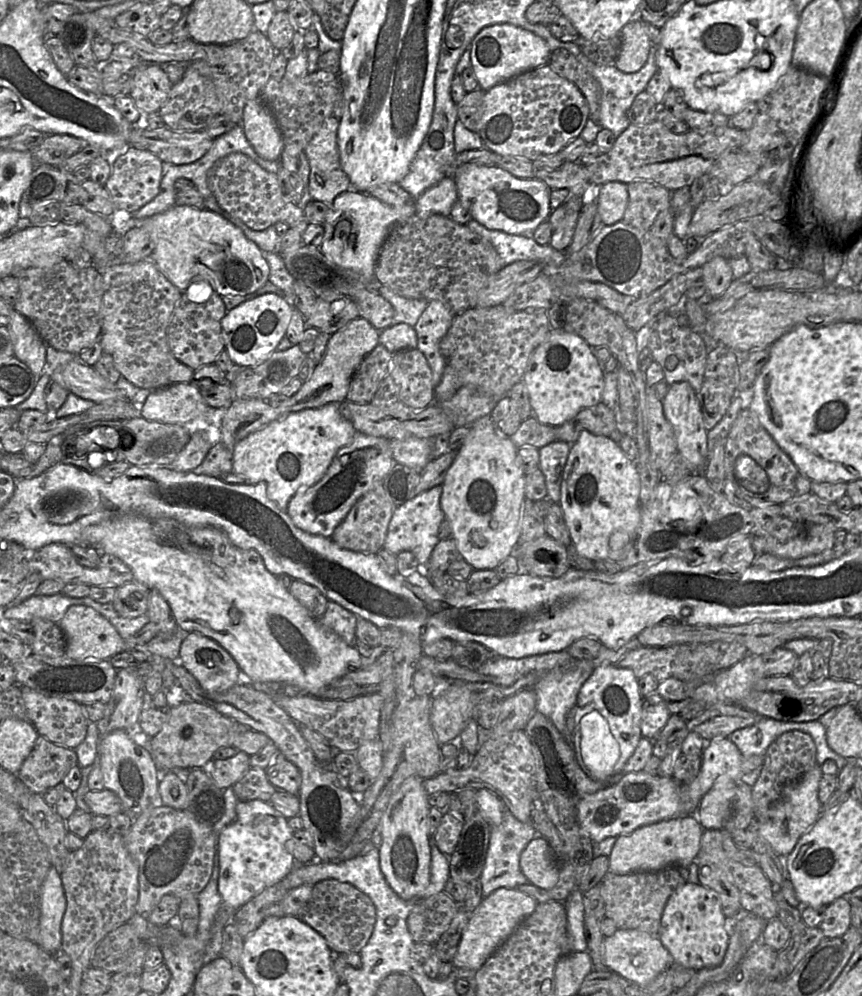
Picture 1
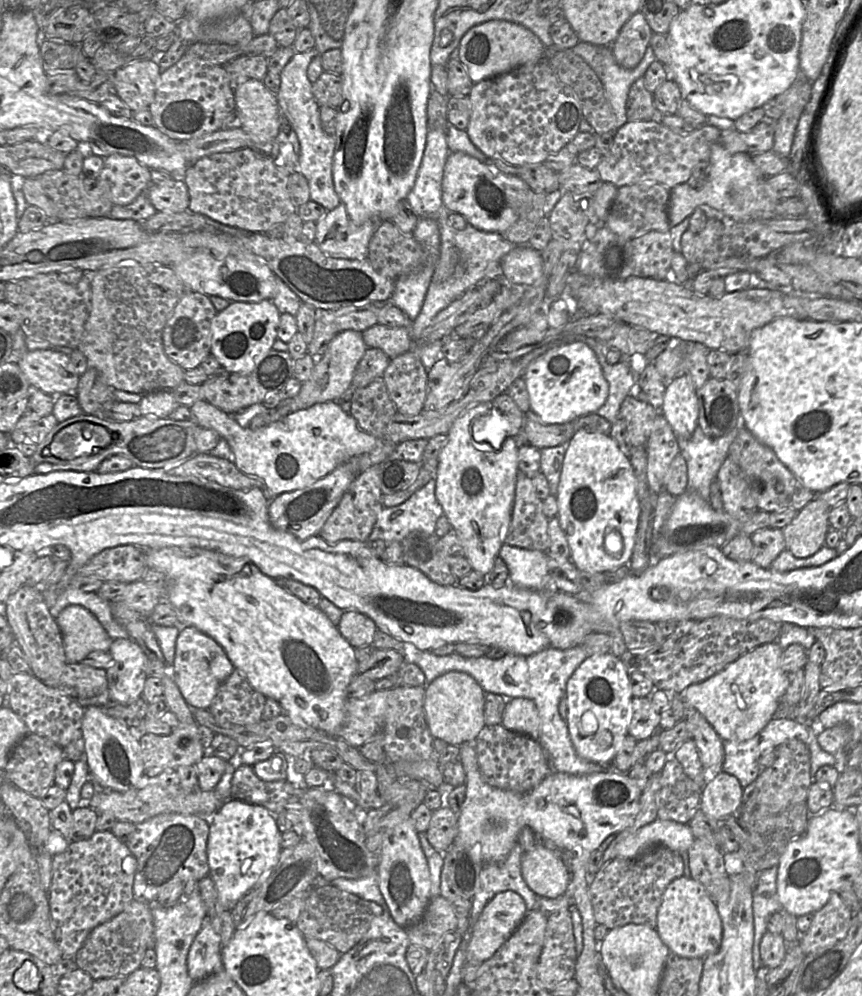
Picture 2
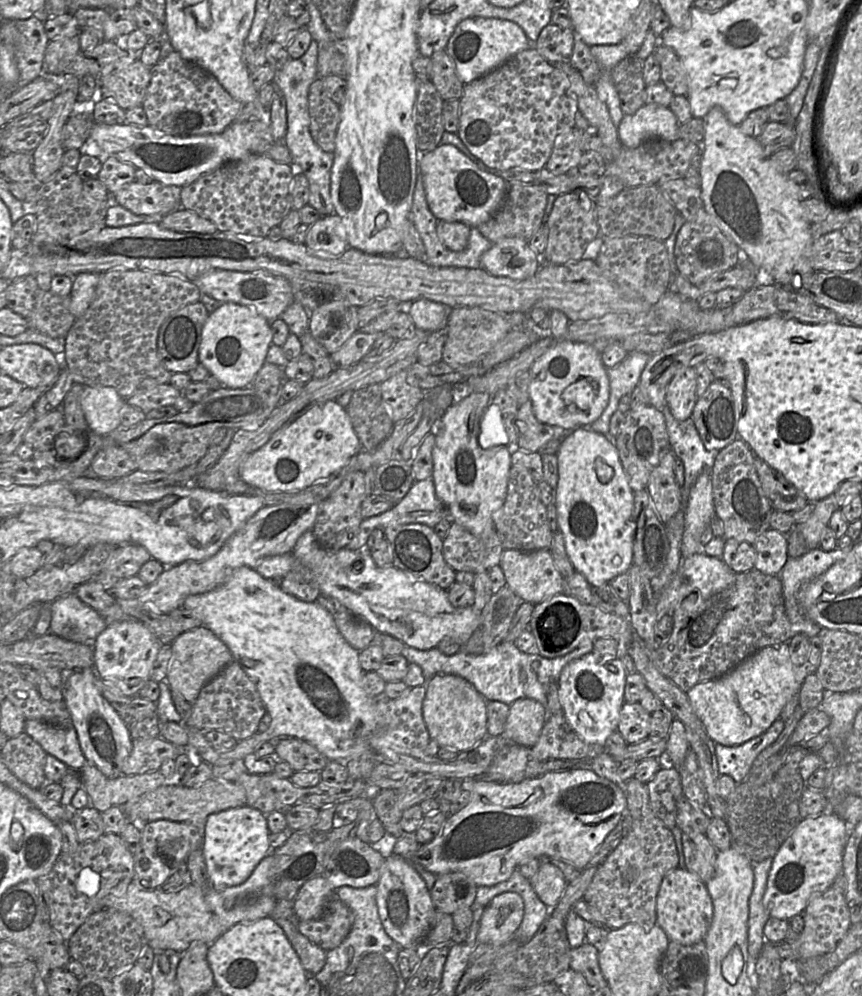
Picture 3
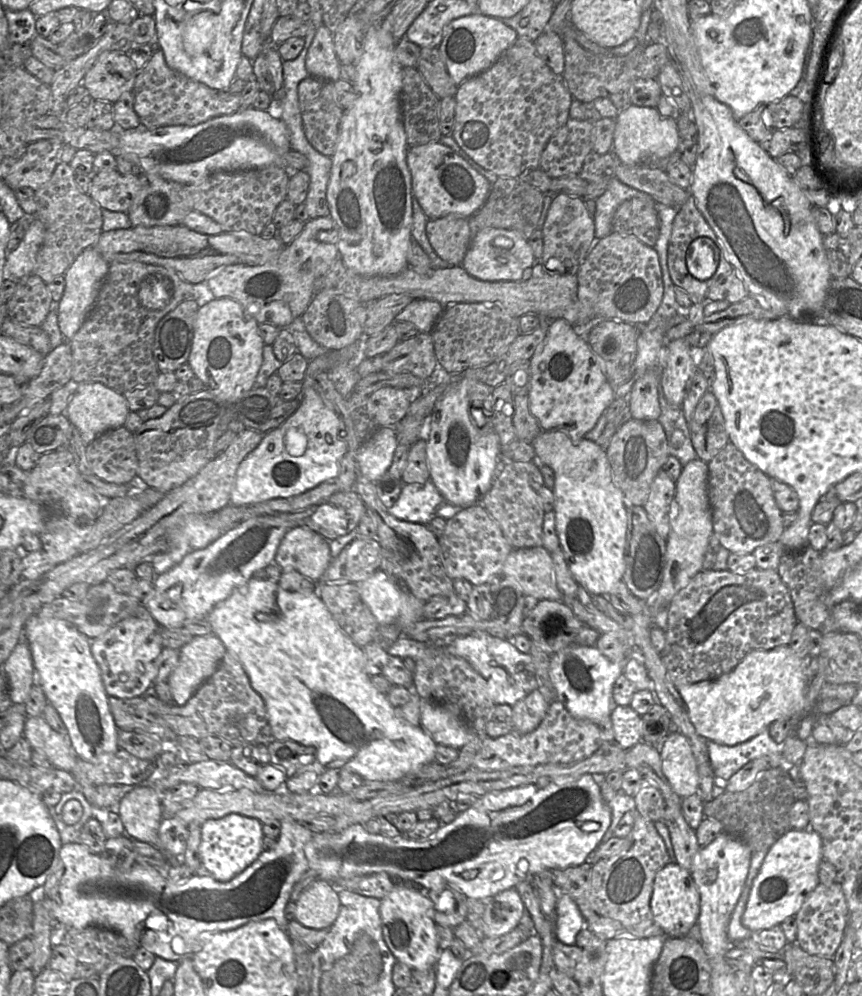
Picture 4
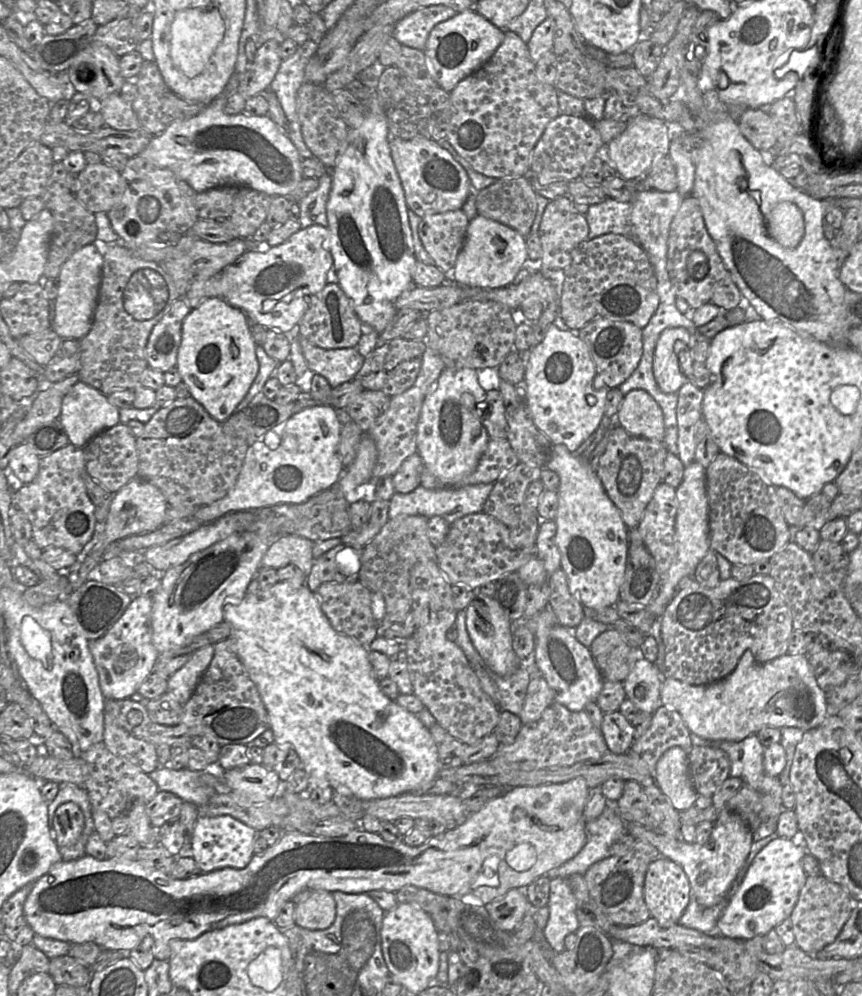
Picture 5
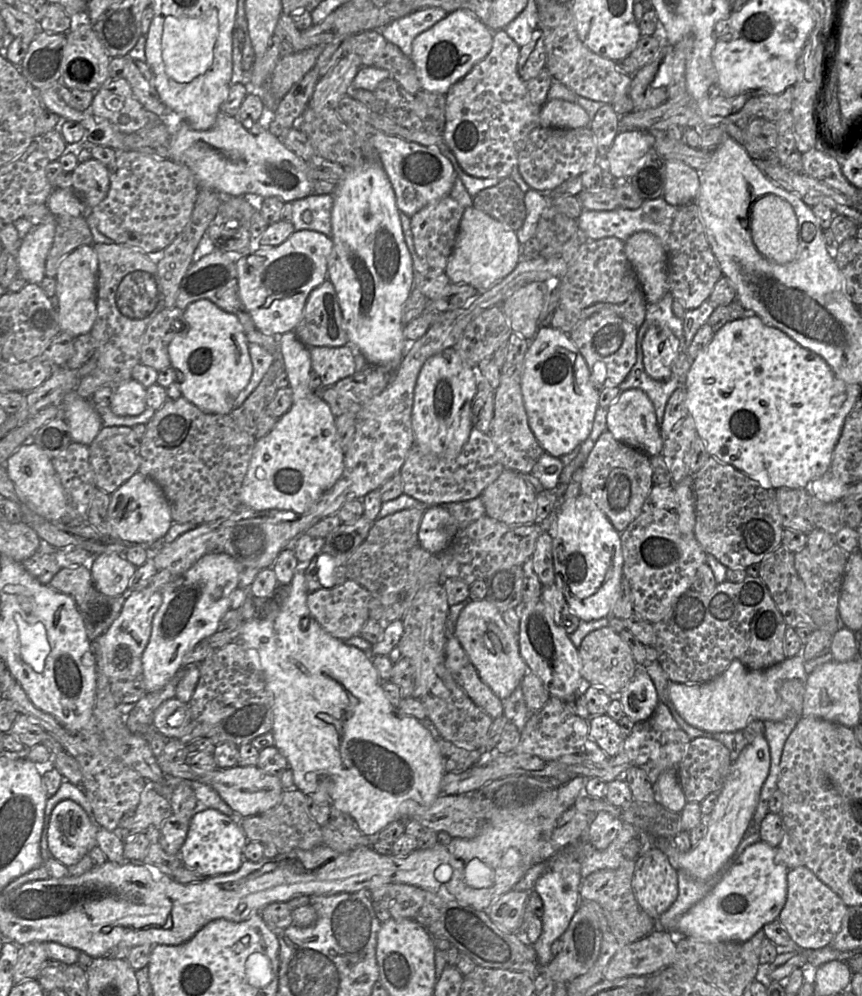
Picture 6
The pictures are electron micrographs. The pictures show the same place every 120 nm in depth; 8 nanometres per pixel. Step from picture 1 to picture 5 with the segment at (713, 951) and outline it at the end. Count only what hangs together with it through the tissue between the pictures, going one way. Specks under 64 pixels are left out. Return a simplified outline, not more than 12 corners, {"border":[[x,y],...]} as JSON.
{"border":[[663,856],[648,866],[651,917],[678,923],[692,894],[683,868]]}

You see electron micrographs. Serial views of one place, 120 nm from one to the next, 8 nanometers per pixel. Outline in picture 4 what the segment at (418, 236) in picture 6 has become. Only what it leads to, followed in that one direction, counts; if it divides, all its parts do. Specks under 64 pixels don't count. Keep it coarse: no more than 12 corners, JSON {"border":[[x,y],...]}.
{"border":[[469,218],[429,219],[426,235],[450,266],[471,244]]}

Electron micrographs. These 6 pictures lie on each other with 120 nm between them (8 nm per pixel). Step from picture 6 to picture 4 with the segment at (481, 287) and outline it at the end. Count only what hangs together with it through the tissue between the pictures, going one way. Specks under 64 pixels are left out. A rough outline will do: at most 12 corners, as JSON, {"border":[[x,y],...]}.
{"border":[[482,228],[461,266],[482,281],[519,281],[536,263],[522,232]]}

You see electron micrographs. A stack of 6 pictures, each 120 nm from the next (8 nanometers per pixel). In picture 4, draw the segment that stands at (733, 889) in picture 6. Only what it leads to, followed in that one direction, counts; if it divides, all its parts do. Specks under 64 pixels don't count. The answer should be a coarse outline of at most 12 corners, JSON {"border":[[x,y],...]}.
{"border":[[791,829],[769,849],[742,924],[795,915],[820,883],[822,840]]}

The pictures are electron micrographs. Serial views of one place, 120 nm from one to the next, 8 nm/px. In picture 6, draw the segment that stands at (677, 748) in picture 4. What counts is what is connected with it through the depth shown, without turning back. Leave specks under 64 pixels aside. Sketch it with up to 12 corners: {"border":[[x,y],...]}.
{"border":[[677,768],[653,784],[655,803],[680,813],[687,803]]}

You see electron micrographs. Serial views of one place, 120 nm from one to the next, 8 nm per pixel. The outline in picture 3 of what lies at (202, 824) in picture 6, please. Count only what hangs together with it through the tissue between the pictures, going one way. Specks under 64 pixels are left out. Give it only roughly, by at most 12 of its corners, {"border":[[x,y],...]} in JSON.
{"border":[[248,805],[207,817],[213,889],[244,883],[270,853],[267,816]]}

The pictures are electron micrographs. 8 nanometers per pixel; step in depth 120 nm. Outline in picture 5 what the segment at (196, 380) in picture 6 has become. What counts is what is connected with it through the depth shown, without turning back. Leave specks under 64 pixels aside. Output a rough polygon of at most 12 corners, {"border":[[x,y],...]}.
{"border":[[223,298],[184,318],[176,368],[215,420],[256,378],[245,313]]}

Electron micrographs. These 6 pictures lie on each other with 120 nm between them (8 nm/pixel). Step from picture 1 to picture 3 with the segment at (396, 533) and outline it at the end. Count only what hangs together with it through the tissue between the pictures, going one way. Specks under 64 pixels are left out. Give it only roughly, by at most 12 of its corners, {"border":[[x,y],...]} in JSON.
{"border":[[431,478],[414,481],[389,510],[363,519],[346,546],[366,545],[375,528],[433,528],[448,509]]}

